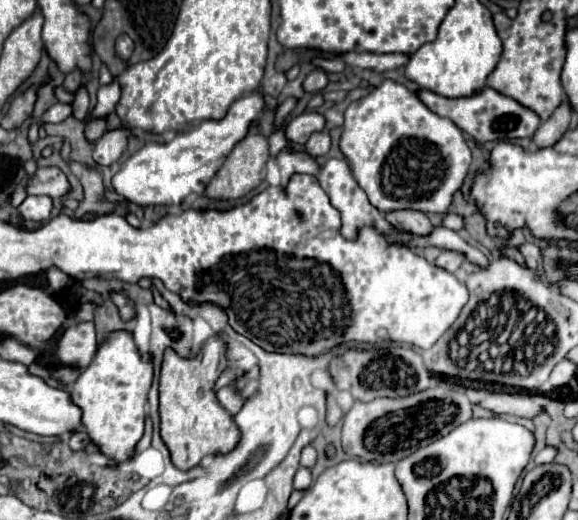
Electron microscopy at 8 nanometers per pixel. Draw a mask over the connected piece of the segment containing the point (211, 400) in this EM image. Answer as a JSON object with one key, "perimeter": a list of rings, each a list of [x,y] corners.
{"perimeter":[[[221,335],[207,339],[197,357],[179,357],[173,349],[165,351],[161,379],[159,379],[159,415],[161,415],[161,439],[171,451],[173,465],[187,471],[207,453],[227,453],[237,445],[237,427],[231,415],[221,407],[215,395],[215,381],[227,369],[227,347]]]}

